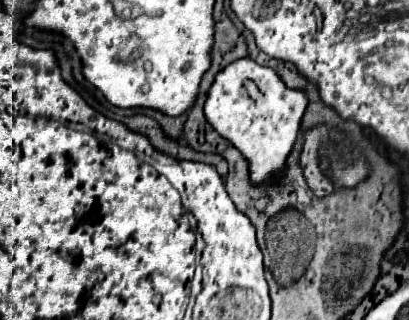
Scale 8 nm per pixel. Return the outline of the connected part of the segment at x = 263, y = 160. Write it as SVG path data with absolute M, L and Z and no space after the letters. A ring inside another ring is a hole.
M250 57L230 63L224 71L216 75L210 87L204 113L210 125L228 139L248 161L250 183L270 185L284 175L286 159L298 139L302 115L308 107L308 95L302 89L288 89L274 69L258 65ZM246 81L252 81L260 91L258 99L252 99Z

